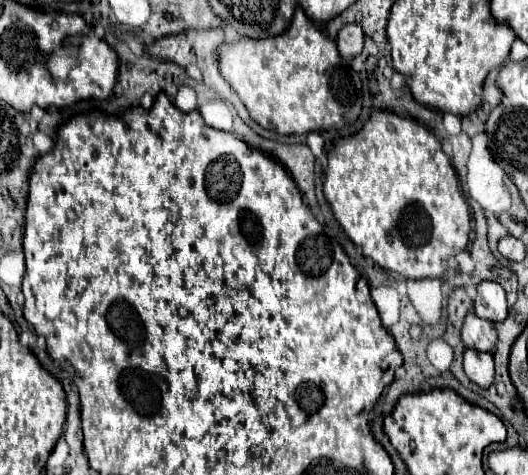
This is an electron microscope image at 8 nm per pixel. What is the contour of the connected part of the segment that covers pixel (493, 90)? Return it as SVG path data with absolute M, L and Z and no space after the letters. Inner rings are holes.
M487 77L487 81L483 83L483 99L489 105L499 105L501 101L501 89L497 89L497 83L493 81L493 77Z

